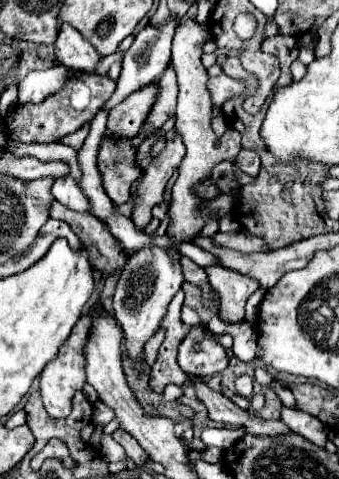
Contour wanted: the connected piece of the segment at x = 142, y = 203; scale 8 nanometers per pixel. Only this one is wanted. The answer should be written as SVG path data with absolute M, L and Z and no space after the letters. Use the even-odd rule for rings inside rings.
M181 137L167 139L165 151L161 151L143 171L141 183L137 187L137 195L133 197L133 209L131 219L135 223L137 231L145 231L145 227L151 221L151 209L163 201L163 191L173 175L173 171L179 167L181 159L185 157L185 145Z

